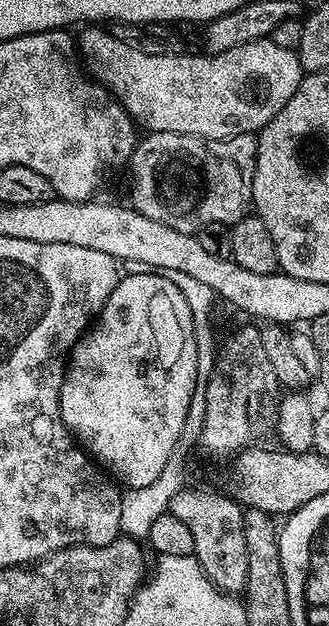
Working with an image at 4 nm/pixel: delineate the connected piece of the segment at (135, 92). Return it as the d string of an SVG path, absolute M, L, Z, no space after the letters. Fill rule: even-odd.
M90 25L76 42L81 58L89 74L101 83L115 99L121 103L134 120L142 123L150 133L167 131L181 135L195 135L207 141L225 141L235 135L249 135L261 132L268 126L272 117L288 105L296 93L303 77L302 62L291 48L281 47L268 37L228 49L219 55L178 55L179 53L156 54L146 53L141 46L133 42L117 39L109 30L101 31L101 26Z

